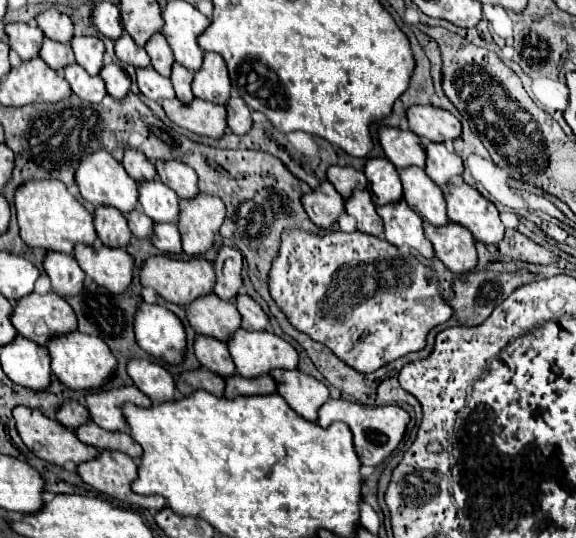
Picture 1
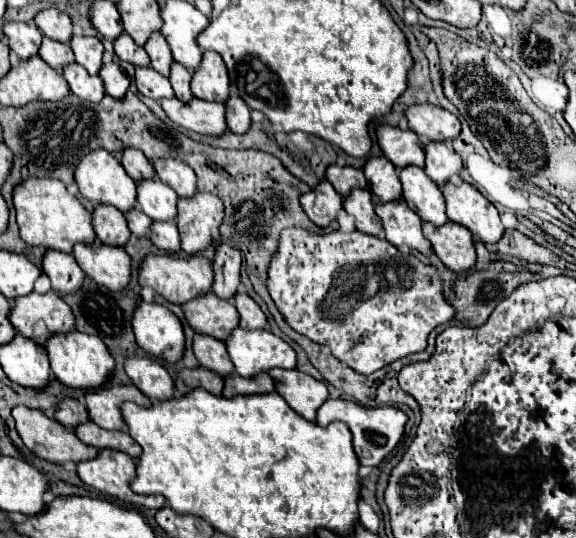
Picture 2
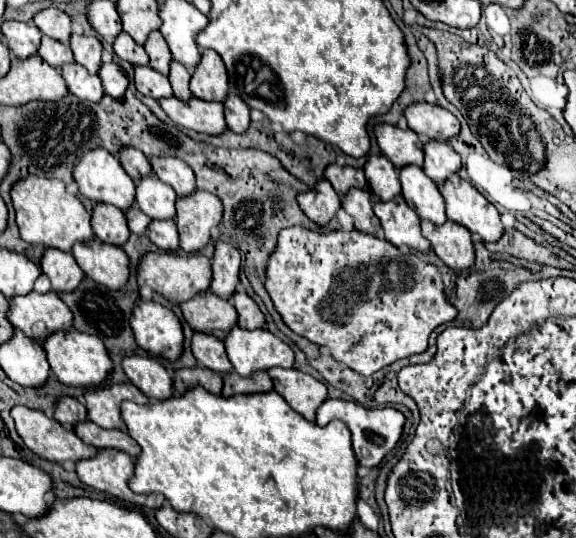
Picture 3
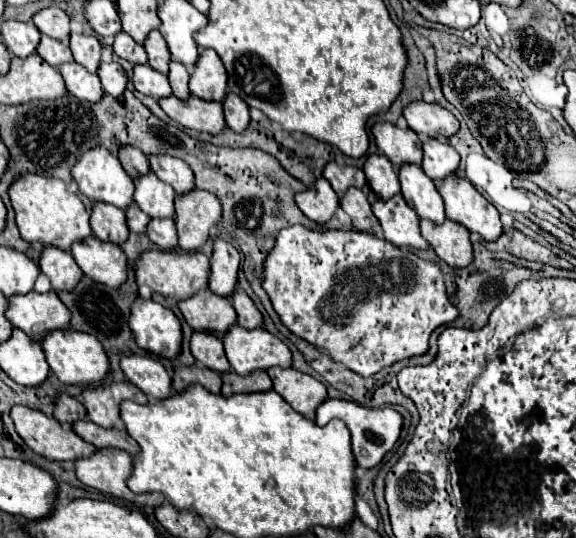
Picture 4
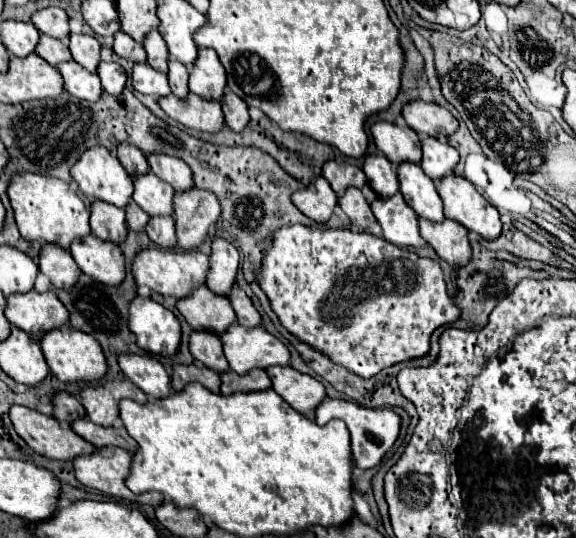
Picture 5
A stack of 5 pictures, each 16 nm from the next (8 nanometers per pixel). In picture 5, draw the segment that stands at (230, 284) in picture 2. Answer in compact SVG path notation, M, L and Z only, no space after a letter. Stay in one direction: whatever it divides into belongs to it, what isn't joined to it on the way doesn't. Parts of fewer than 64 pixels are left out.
M224 238L212 240L212 256L210 256L210 272L208 272L208 288L218 296L228 296L236 286L236 272L240 264L240 254Z

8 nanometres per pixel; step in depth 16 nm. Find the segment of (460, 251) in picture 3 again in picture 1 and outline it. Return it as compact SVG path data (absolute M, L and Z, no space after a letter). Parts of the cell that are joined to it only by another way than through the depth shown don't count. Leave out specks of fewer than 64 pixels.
M432 224L424 226L428 240L434 244L436 256L454 274L464 274L476 268L478 252L474 236L460 224L448 224L436 228Z

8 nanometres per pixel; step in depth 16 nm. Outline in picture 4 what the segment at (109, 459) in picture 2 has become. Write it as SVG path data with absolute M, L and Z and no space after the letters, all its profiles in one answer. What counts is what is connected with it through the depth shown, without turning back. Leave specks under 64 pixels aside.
M102 448L90 458L76 460L76 476L82 484L130 504L158 508L164 502L162 494L132 494L128 478L132 474L132 456L124 450Z

